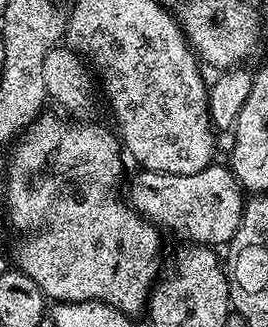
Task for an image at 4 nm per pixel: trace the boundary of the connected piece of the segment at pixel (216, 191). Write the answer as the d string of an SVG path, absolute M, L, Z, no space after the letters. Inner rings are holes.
M214 163L203 171L195 171L195 175L167 175L166 173L156 173L150 169L137 171L133 182L130 185L128 182L127 200L130 206L136 209L146 221L153 222L162 230L170 229L171 232L185 237L181 239L188 239L199 245L225 247L228 246L229 240L233 238L241 222L243 190L228 164Z

